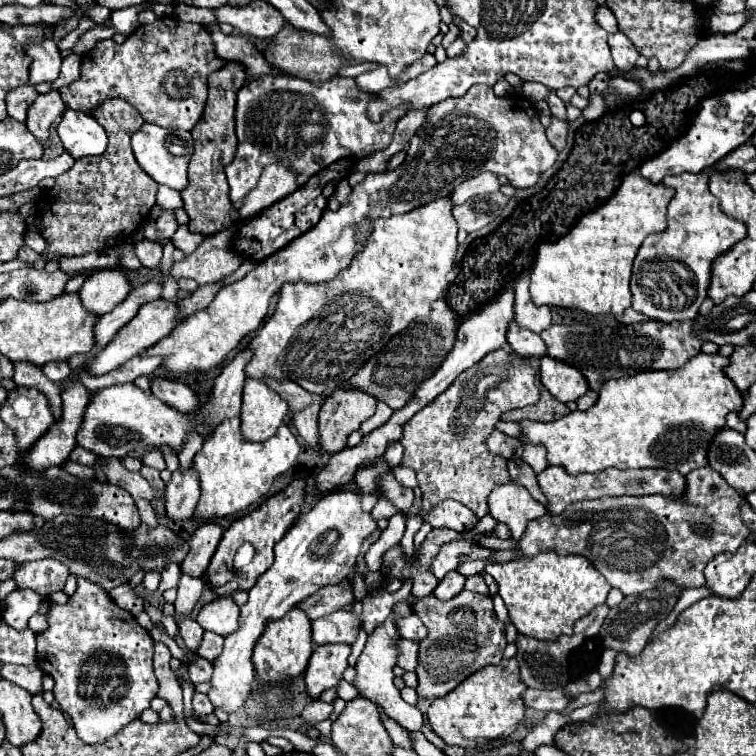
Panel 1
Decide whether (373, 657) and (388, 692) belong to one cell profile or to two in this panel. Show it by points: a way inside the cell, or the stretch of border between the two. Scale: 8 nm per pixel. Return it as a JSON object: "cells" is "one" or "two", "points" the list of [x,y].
{"cells":"one","points":[[379,675]]}

